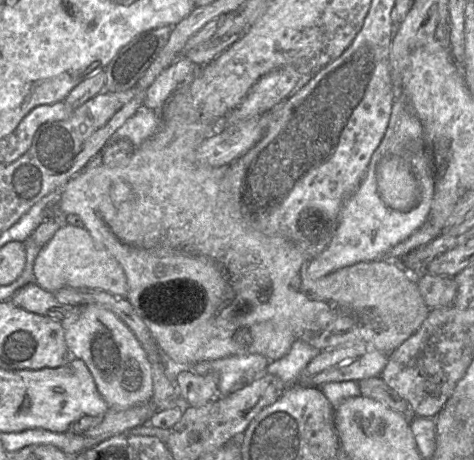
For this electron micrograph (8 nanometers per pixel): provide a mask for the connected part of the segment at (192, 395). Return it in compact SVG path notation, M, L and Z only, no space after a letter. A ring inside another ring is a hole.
M181 371L176 374L175 386L188 406L201 407L217 397L217 381L212 375Z

